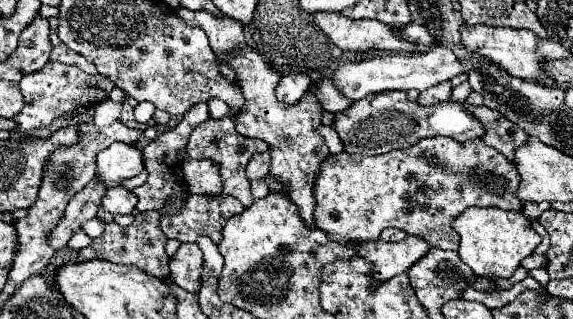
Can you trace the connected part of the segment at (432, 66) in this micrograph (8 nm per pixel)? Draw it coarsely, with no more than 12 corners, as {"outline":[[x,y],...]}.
{"outline":[[447,48],[349,62],[333,72],[351,100],[427,90],[467,72]]}

